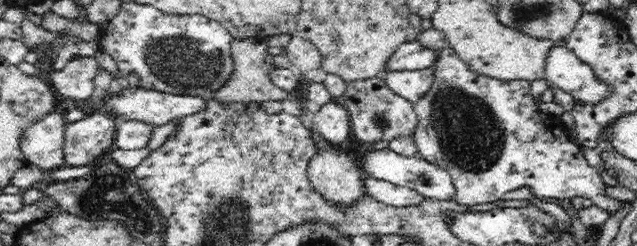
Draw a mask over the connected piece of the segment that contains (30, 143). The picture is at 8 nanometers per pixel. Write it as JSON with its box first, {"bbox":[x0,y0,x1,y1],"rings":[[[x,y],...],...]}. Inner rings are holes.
{"bbox":[18,114,65,172],"rings":[[[46,114],[20,136],[18,147],[28,163],[45,172],[62,166],[65,124],[64,114]]]}

